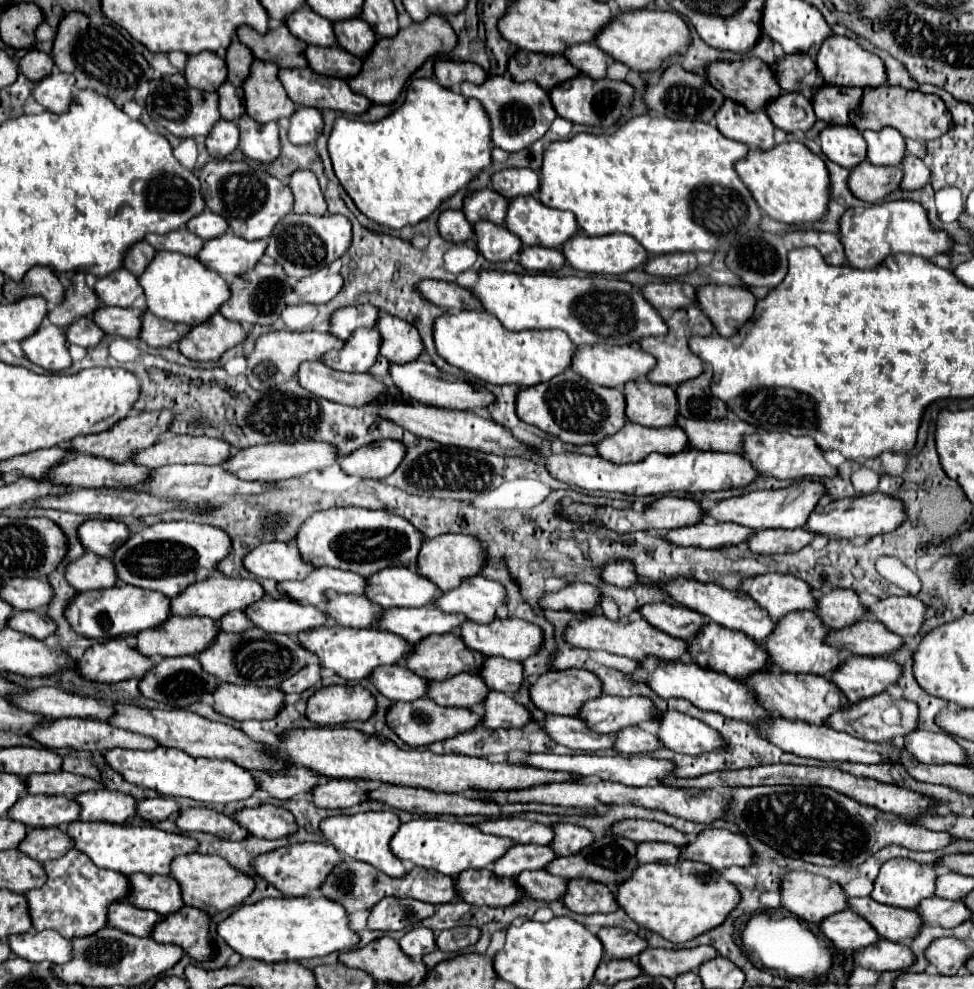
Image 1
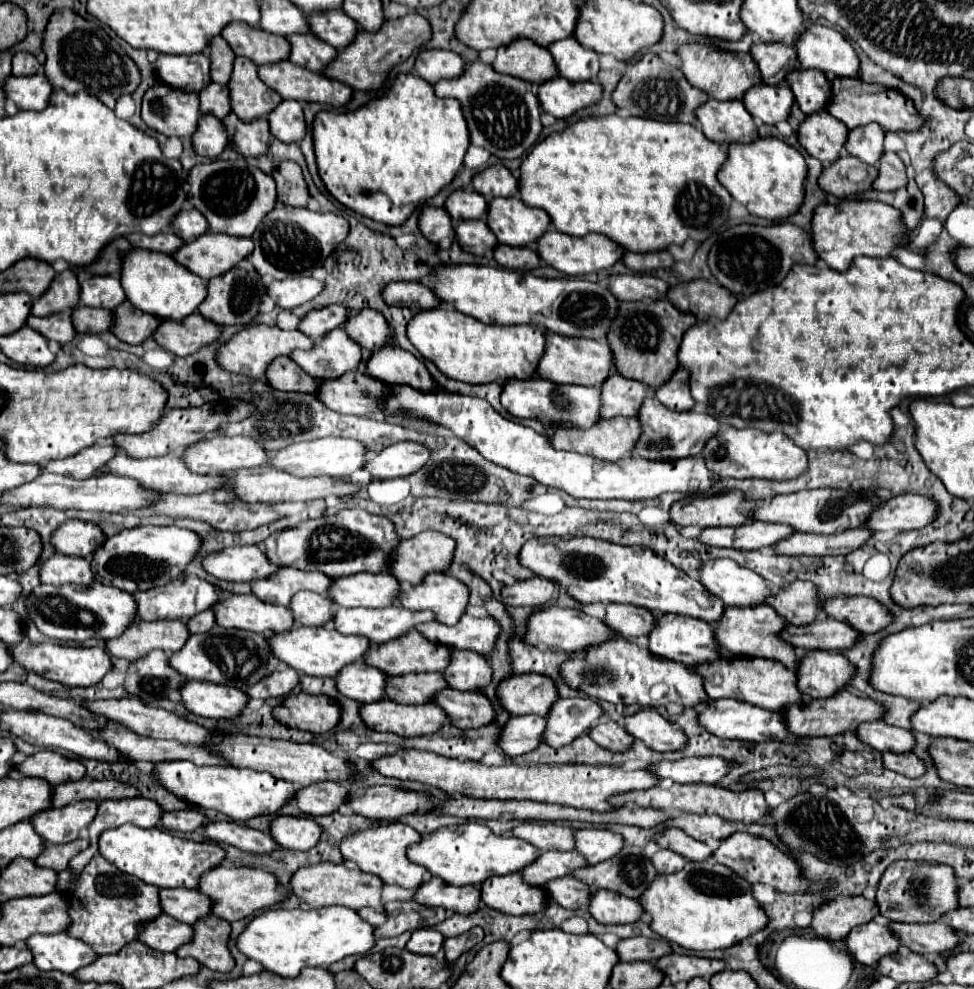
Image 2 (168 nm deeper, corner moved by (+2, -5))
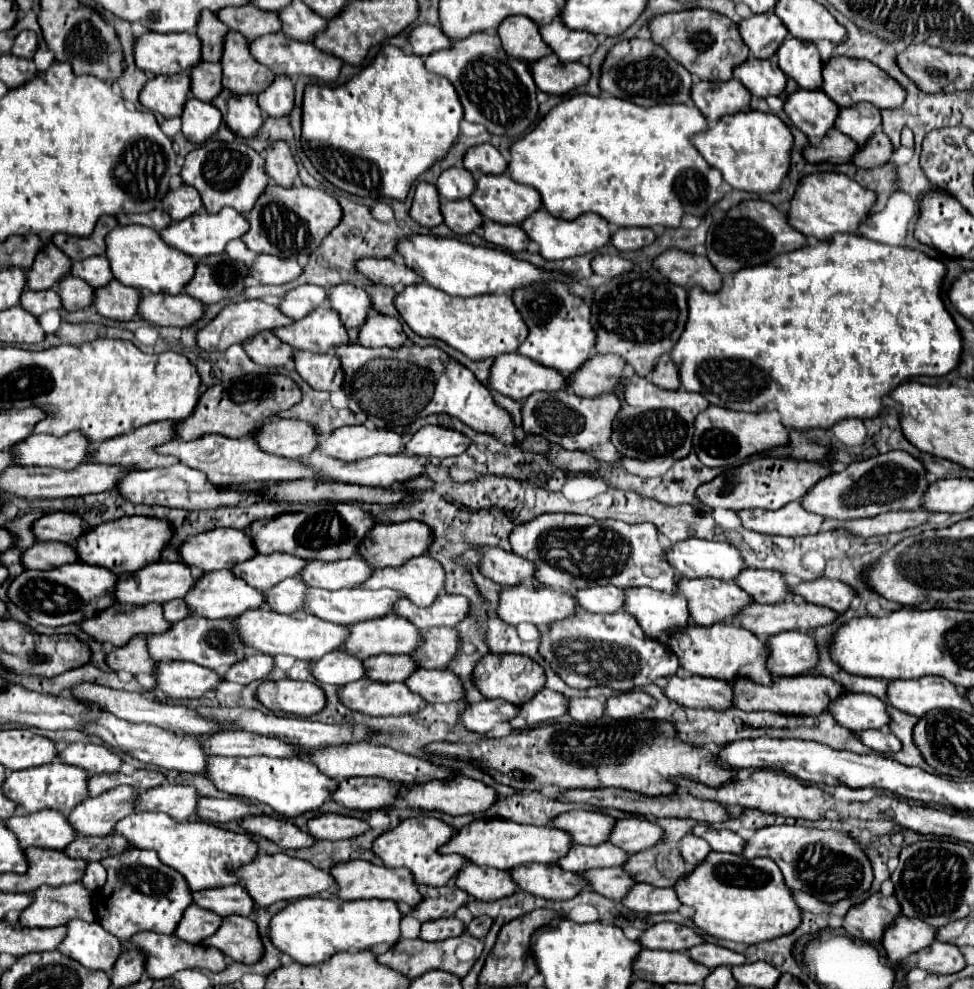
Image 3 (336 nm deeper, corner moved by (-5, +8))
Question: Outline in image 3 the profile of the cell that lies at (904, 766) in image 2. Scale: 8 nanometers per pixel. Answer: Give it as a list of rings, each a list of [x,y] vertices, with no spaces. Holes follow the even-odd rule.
[[[865,730],[865,732],[859,732],[861,740],[865,746],[873,748],[875,752],[899,752],[901,750],[901,742],[897,736],[893,736],[891,732],[885,734],[885,730]]]

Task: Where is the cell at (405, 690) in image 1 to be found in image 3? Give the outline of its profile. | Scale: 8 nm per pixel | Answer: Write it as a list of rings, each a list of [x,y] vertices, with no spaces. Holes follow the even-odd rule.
[[[345,650],[329,652],[321,660],[313,662],[311,672],[321,684],[335,684],[335,686],[345,686],[349,682],[365,678],[363,662],[355,660],[355,656],[349,656]]]

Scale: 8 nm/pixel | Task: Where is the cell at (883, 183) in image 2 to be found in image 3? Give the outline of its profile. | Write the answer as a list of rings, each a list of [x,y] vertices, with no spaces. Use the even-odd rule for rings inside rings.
[[[877,130],[877,134],[873,134],[873,138],[853,156],[853,164],[859,168],[879,168],[891,160],[893,152],[895,148],[889,136],[885,136],[883,130]]]

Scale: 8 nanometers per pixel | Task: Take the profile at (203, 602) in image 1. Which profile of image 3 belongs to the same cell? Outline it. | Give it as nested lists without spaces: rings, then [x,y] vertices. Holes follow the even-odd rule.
[[[161,560],[139,572],[119,576],[115,594],[125,604],[165,604],[175,598],[185,598],[193,590],[193,584],[197,584],[197,578],[193,578],[187,564]]]

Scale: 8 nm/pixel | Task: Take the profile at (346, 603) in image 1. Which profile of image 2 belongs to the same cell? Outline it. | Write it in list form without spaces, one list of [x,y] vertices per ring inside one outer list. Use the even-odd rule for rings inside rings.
[[[310,591],[296,593],[290,601],[290,611],[294,615],[296,625],[310,625],[310,627],[326,625],[330,623],[334,609],[336,609],[334,603],[326,595]]]

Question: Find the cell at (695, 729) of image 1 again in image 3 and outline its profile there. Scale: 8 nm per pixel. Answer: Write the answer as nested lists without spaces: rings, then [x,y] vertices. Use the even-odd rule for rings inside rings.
[[[627,692],[627,694],[619,694],[615,698],[609,698],[607,710],[605,714],[613,720],[627,720],[627,718],[637,718],[641,716],[649,706],[651,706],[653,698],[645,692]]]

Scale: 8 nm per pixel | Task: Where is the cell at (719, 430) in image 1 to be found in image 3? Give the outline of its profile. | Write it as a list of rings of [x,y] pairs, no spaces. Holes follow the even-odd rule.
[[[629,376],[621,382],[623,410],[613,422],[611,444],[627,458],[635,460],[681,460],[691,452],[693,420],[709,402],[695,392],[663,390],[651,384],[647,378]]]

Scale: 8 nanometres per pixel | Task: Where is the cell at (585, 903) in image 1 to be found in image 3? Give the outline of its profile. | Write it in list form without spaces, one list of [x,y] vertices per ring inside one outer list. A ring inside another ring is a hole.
[[[633,884],[625,894],[623,906],[637,914],[659,914],[679,910],[681,902],[673,888],[655,888],[649,884]]]

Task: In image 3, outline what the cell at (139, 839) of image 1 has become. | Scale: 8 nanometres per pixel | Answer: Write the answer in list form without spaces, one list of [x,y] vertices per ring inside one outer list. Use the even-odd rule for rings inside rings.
[[[135,812],[133,816],[127,816],[117,822],[115,834],[121,834],[125,840],[129,840],[135,848],[155,850],[159,854],[159,860],[173,870],[181,872],[185,876],[191,890],[205,890],[205,888],[219,888],[227,884],[237,884],[239,880],[231,876],[225,866],[241,866],[255,858],[257,846],[245,832],[229,832],[223,828],[217,828],[207,822],[177,822],[165,814],[153,814],[153,812]]]

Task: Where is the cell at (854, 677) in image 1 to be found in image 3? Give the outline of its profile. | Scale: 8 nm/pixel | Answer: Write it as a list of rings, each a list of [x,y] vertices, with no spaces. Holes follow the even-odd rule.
[[[781,632],[769,636],[767,668],[773,676],[803,676],[811,674],[819,662],[819,648],[811,634]]]

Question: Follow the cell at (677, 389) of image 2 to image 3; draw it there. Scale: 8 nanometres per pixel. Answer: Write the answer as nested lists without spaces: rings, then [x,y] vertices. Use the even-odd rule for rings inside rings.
[[[669,354],[659,358],[659,362],[651,374],[651,382],[659,388],[665,388],[665,390],[679,390],[681,388],[681,378],[677,376],[677,364],[673,364]]]

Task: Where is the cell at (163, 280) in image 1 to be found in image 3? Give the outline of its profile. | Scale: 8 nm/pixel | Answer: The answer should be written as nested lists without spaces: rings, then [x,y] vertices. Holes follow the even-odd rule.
[[[119,226],[107,236],[107,258],[115,280],[137,290],[149,290],[153,294],[183,294],[185,284],[193,280],[195,260],[189,254],[177,252],[167,246],[159,232],[145,226]]]

